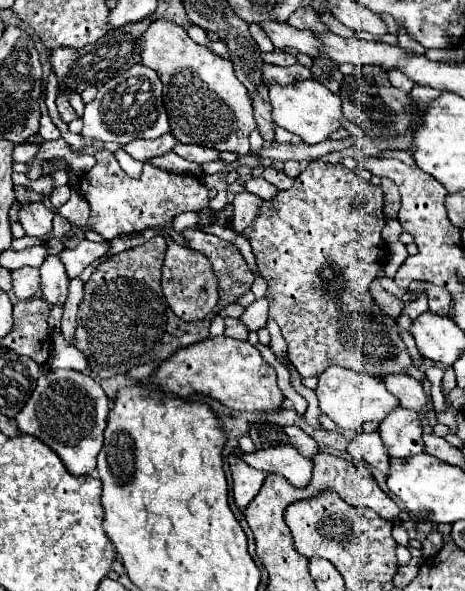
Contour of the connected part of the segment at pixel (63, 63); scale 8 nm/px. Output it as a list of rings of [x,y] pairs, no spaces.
[[[145,17],[141,21],[135,23],[127,23],[123,27],[111,29],[109,35],[105,35],[105,39],[99,39],[97,43],[89,43],[81,49],[73,49],[73,47],[57,47],[51,51],[51,65],[59,77],[59,97],[57,97],[57,111],[61,115],[61,119],[65,123],[71,123],[73,119],[77,119],[79,115],[71,115],[71,105],[65,101],[65,91],[85,91],[87,87],[95,85],[101,87],[103,83],[107,83],[115,73],[127,71],[129,67],[133,67],[135,63],[141,63],[139,57],[139,39],[143,37],[143,33],[149,29],[149,25],[153,23],[153,17]]]

